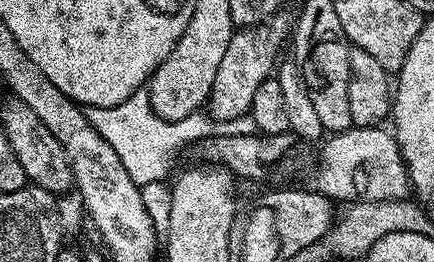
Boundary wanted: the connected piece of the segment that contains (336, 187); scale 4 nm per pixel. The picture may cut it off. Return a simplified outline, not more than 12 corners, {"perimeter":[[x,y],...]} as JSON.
{"perimeter":[[388,127],[332,133],[312,191],[328,200],[410,195]]}

